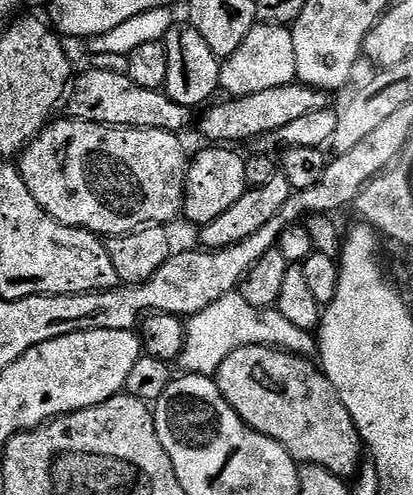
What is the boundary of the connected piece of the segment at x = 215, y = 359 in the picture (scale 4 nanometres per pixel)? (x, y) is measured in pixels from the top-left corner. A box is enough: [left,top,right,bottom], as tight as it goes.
[177,291,317,378]

